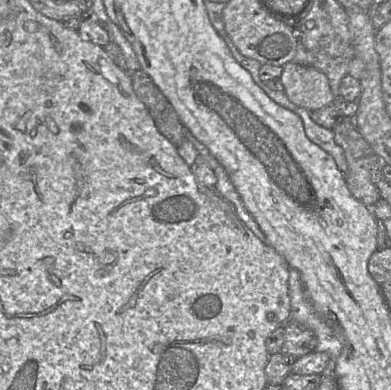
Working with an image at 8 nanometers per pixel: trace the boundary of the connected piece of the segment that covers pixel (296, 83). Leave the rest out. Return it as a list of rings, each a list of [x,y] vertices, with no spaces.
[[[288,62],[280,80],[288,99],[299,107],[312,111],[334,103],[327,76],[313,66]]]

